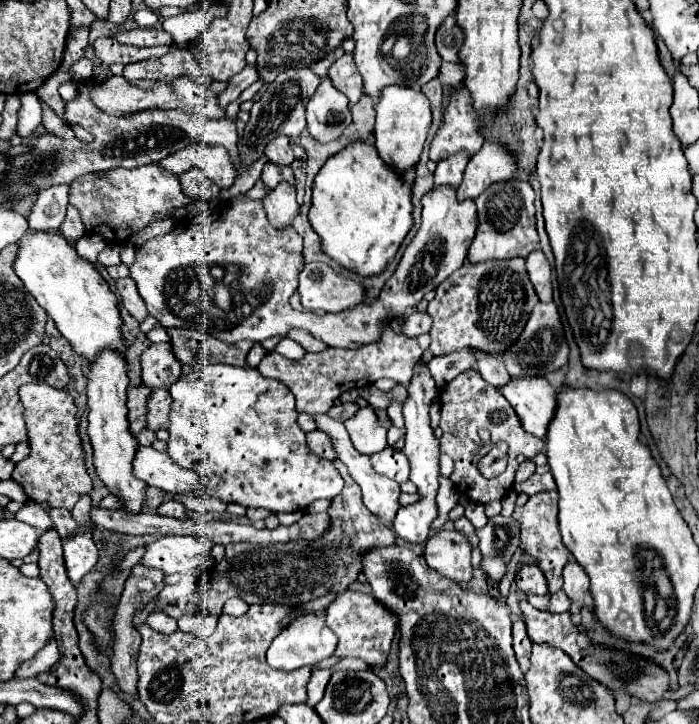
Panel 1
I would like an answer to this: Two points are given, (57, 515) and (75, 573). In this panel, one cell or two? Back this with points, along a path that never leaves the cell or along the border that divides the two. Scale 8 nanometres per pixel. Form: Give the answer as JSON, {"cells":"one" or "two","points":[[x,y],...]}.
{"cells":"two","points":[[61,538],[75,536],[75,533],[78,533],[80,529]]}

